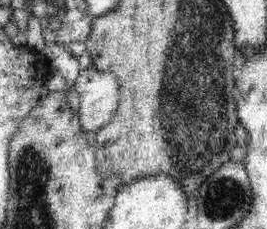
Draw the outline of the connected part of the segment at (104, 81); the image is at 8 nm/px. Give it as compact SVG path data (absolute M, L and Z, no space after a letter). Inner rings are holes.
M91 63L88 68L80 70L79 77L77 77L74 87L78 91L80 100L79 117L81 127L85 131L96 132L115 115L120 98L118 79L116 78L116 75L110 71L97 70Z

